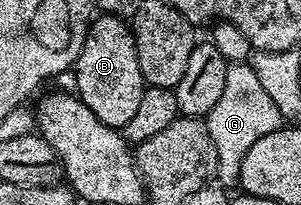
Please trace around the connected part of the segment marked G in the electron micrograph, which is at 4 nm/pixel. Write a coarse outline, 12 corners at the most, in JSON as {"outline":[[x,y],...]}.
{"outline":[[233,61],[206,123],[217,183],[237,187],[242,161],[284,119],[249,63]]}

